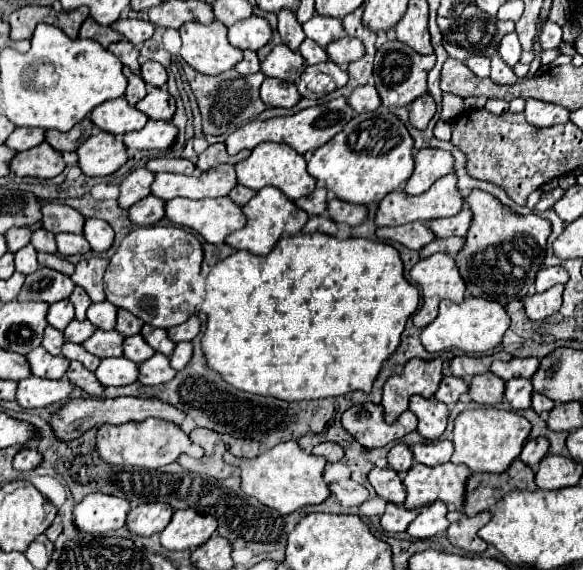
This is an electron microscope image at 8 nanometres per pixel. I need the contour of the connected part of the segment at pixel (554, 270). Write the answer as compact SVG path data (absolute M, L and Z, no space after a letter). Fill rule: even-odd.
M547 267L547 269L541 269L537 273L537 281L535 281L535 289L537 293L543 293L547 291L549 287L557 285L557 283L567 283L567 271L563 267Z

